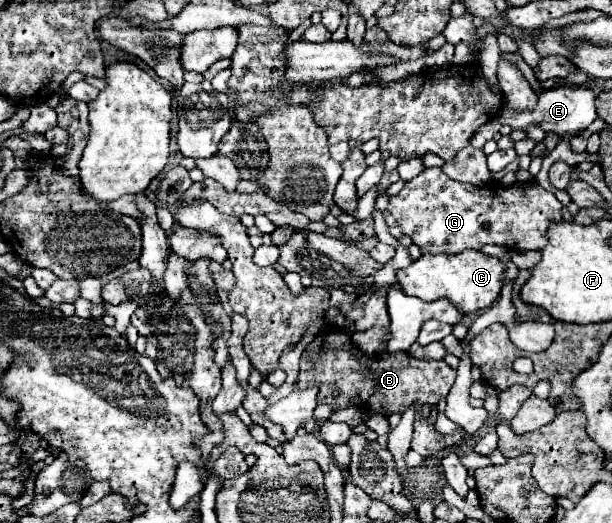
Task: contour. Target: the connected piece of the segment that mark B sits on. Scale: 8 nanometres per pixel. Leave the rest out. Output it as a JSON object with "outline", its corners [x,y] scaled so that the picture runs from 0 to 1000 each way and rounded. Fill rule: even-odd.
{"outline":[[[529,621],[529,629],[513,644],[513,652],[503,656],[500,667],[493,671],[487,742],[523,740],[520,771],[536,774],[542,786],[556,786],[578,774],[634,797],[641,790],[657,793],[667,778],[676,778],[680,801],[676,801],[673,859],[686,866],[693,878],[699,878],[719,862],[752,851],[761,836],[758,820],[722,832],[709,820],[709,809],[699,797],[690,797],[690,778],[693,774],[712,778],[732,755],[742,725],[745,709],[732,702],[725,690],[686,690],[667,679],[663,671],[631,679],[598,679],[575,660],[562,629]]]}

